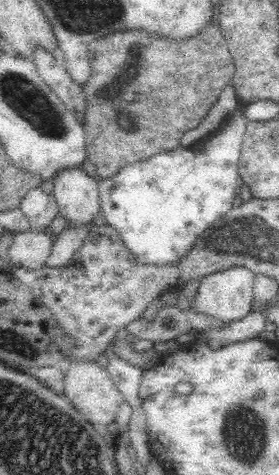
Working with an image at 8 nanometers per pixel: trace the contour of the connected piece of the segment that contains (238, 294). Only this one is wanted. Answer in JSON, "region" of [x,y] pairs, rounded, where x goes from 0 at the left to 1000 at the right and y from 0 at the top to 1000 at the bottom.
{"region":[[[828,562],[717,587],[699,632],[677,651],[824,678],[878,667],[903,653],[907,602],[918,579],[871,562]]]}

